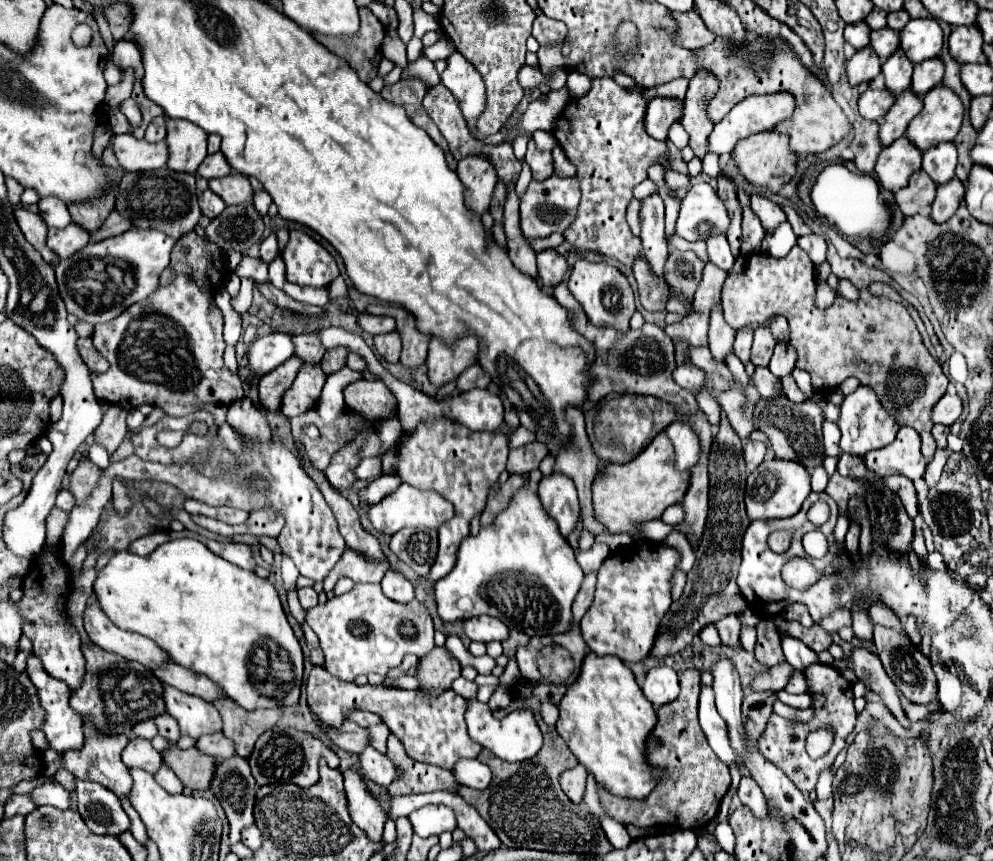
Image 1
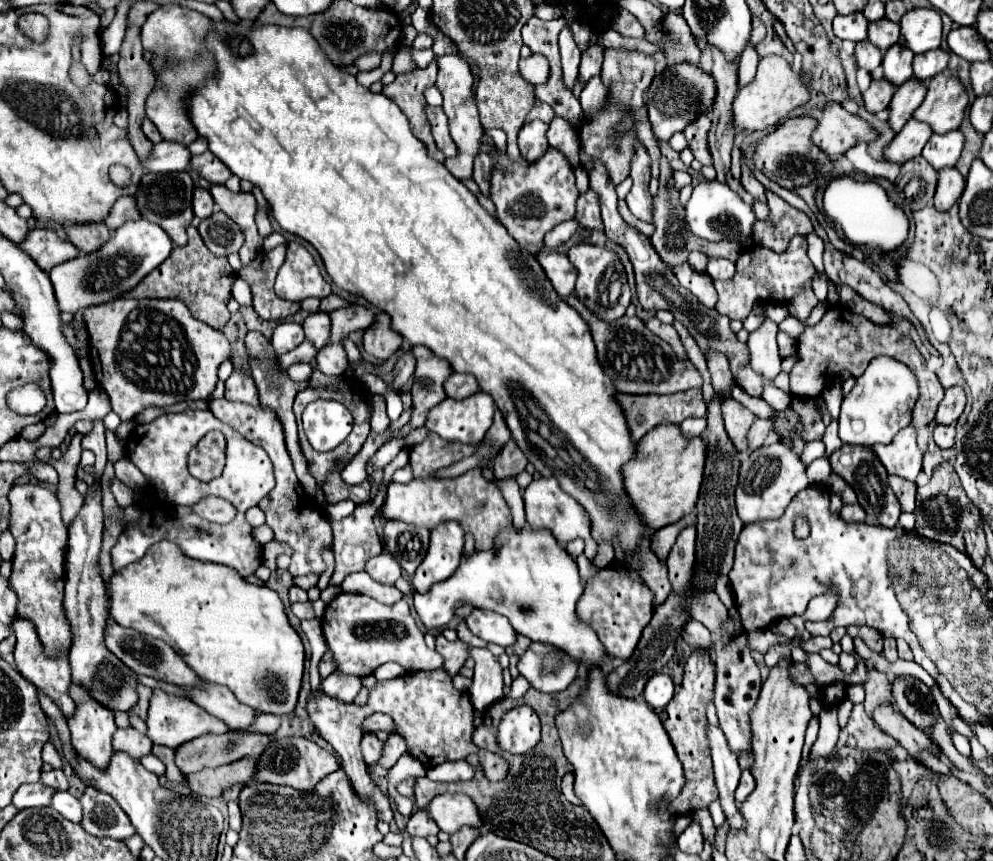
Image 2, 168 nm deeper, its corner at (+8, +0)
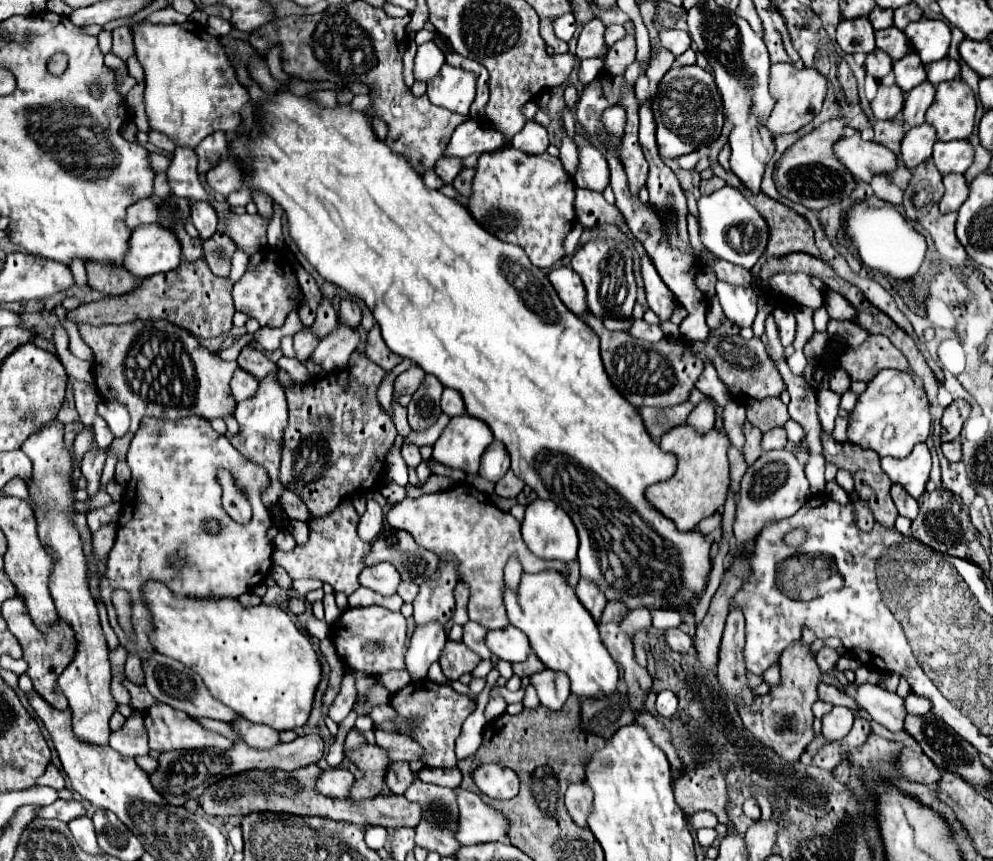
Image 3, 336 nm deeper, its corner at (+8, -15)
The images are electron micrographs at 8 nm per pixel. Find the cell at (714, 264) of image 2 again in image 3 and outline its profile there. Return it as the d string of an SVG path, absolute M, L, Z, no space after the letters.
M724 281L716 283L716 291L726 319L736 323L738 327L752 327L756 317L756 301L758 301L756 293L752 289L728 285Z

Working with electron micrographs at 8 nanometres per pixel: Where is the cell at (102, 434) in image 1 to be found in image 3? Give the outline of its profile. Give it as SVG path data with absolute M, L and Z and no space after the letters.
M88 425L84 431L81 431L75 438L73 443L73 451L75 459L81 463L84 453L90 449L90 443L94 439L94 431L92 425Z

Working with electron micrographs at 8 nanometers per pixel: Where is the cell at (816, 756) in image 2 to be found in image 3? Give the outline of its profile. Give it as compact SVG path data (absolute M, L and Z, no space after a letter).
M832 707L830 713L822 717L822 735L826 741L842 739L852 727L854 713L846 707Z

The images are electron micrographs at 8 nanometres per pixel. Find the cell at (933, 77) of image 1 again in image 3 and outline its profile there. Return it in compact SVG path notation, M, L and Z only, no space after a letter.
M944 57L940 61L934 61L934 63L926 65L926 73L928 73L928 81L932 85L938 85L942 81L958 77L960 75L960 65L958 65L958 61L950 59L950 57Z

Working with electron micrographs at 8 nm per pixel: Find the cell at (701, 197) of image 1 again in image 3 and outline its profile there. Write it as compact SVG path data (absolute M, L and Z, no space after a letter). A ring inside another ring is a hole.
M730 185L722 187L720 191L708 197L700 197L698 209L700 209L700 239L706 245L706 249L718 255L720 259L736 263L744 269L752 269L756 261L764 255L766 243L770 239L770 229L766 227L766 219L762 219L758 209L748 203L748 199L740 193L740 189ZM730 229L738 229L740 239L738 247L734 245L734 239L730 239Z

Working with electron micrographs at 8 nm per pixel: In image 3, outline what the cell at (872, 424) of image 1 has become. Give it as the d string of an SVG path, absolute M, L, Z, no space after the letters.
M884 369L870 383L868 389L860 395L850 417L848 441L874 449L880 457L906 457L912 447L920 441L926 441L932 427L930 403L924 389L914 385L914 371L896 371Z

